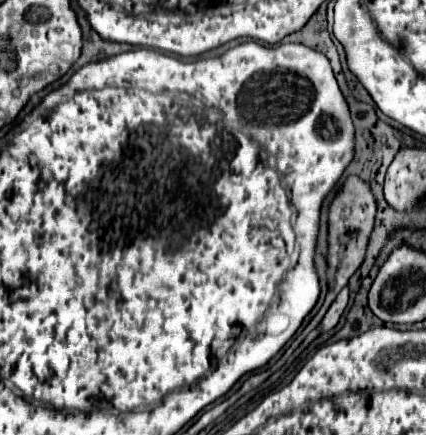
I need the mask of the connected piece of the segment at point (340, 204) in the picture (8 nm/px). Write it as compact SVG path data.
M345 178L343 186L335 194L335 198L329 204L329 250L327 250L327 286L329 286L329 298L331 294L337 294L343 286L347 286L347 280L353 276L353 272L361 266L365 258L365 248L369 234L373 230L375 222L375 198L367 184L363 184L359 178Z

